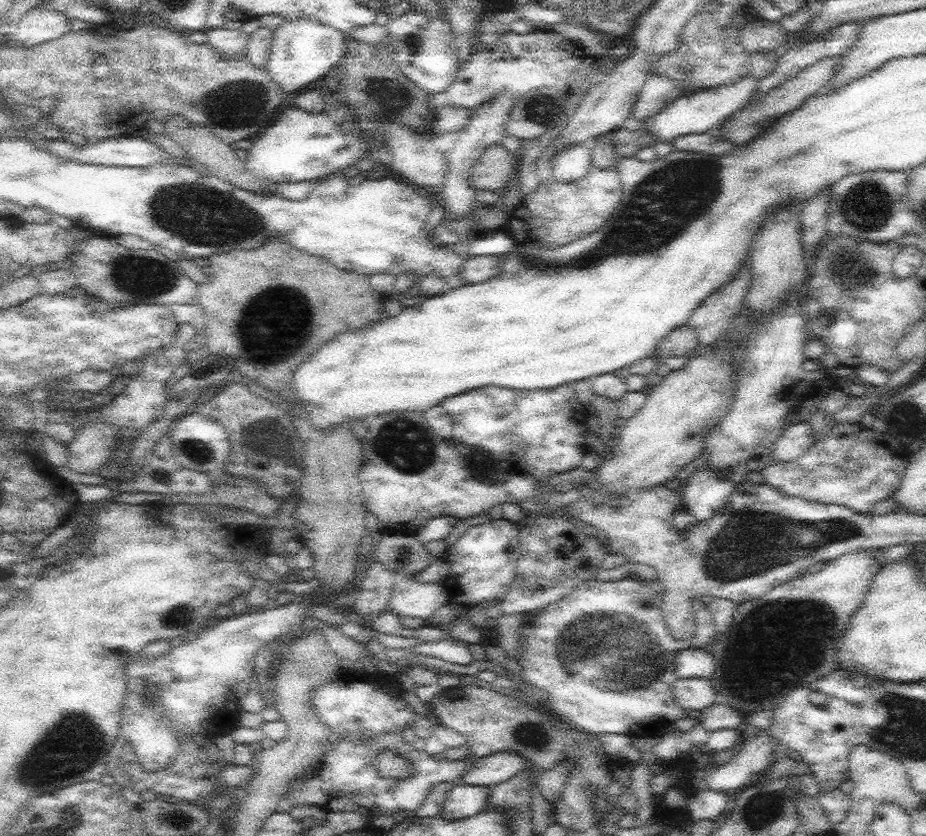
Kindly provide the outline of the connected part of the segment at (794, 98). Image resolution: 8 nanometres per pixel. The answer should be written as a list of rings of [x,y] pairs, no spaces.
[[[843,55],[821,58],[818,62],[804,69],[804,72],[800,72],[798,76],[794,76],[792,80],[788,80],[788,82],[782,84],[782,86],[774,88],[774,90],[772,90],[764,100],[760,100],[758,104],[756,104],[756,102],[754,102],[754,104],[748,104],[742,112],[736,112],[732,120],[727,119],[719,128],[719,130],[721,130],[720,135],[722,135],[722,139],[730,141],[738,147],[750,143],[764,128],[768,128],[772,122],[775,122],[778,118],[782,118],[784,114],[796,112],[808,98],[812,98],[812,96],[816,96],[816,94],[820,93],[820,90],[828,85],[830,78],[838,73],[842,59]]]

